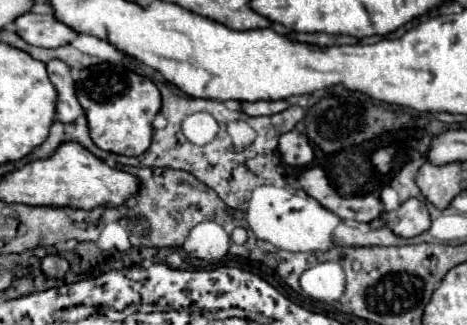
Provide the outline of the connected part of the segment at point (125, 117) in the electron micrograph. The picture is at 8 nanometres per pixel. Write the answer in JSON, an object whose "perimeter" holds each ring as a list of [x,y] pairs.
{"perimeter":[[[97,64],[91,68],[83,68],[75,86],[77,100],[89,120],[91,140],[101,150],[109,150],[123,156],[139,156],[149,148],[153,134],[151,122],[161,108],[161,94],[149,78],[135,74],[125,66]]]}

